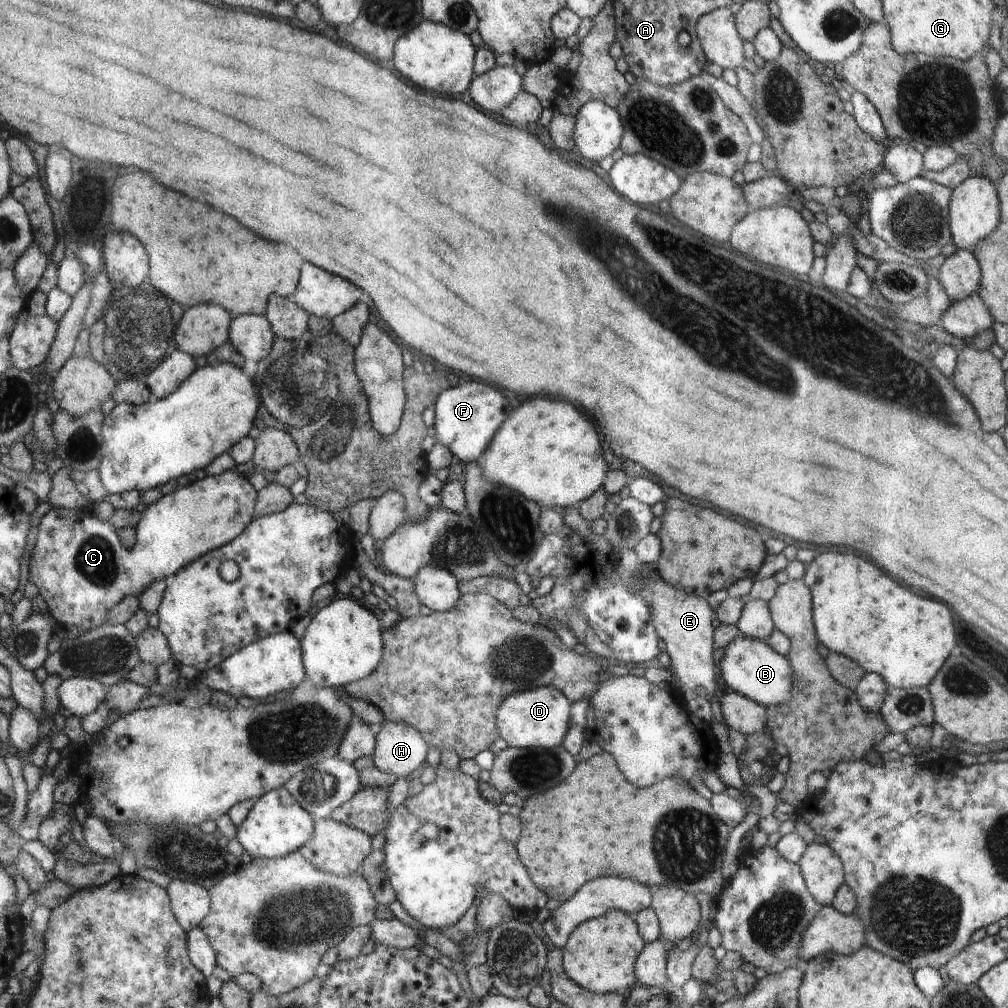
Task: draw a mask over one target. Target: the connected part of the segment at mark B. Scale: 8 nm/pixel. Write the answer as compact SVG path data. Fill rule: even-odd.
M738 634L736 640L732 640L724 648L720 670L727 689L736 691L766 707L786 704L792 699L794 674L792 674L791 661L783 654L777 653L764 640L754 640L754 638Z

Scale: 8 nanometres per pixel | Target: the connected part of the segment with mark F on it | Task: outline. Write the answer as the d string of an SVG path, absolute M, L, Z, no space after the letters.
M472 380L458 388L448 388L439 395L435 404L434 426L437 441L466 464L478 461L486 446L491 444L494 434L499 432L504 420L510 416L510 412L512 408L508 398L488 384Z

